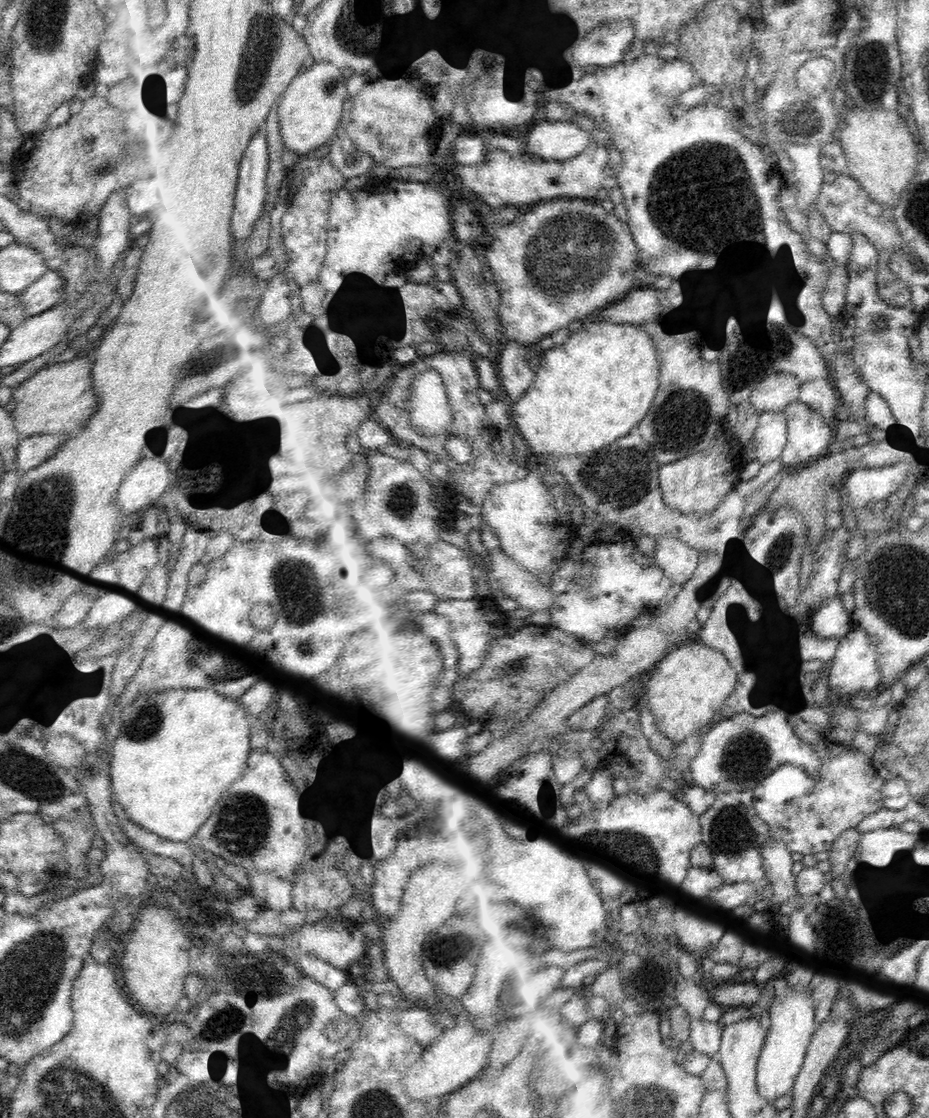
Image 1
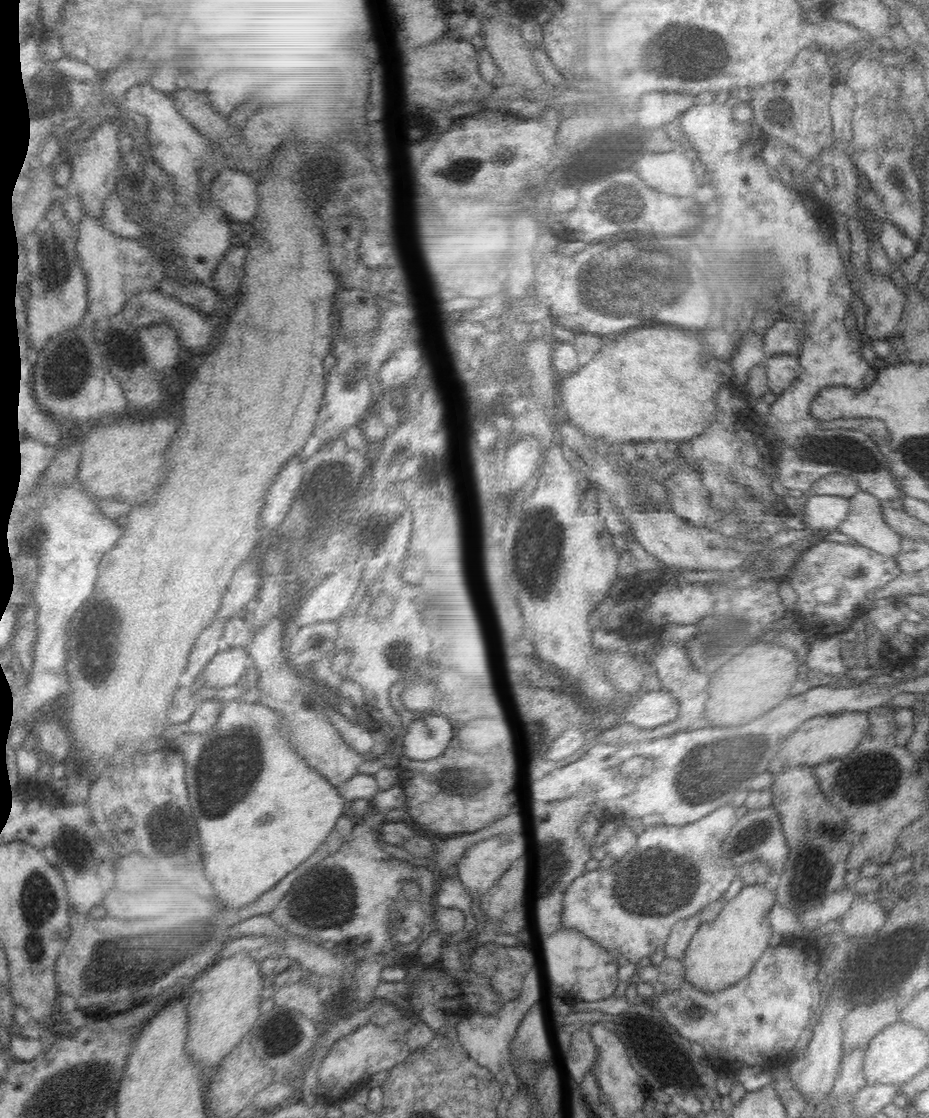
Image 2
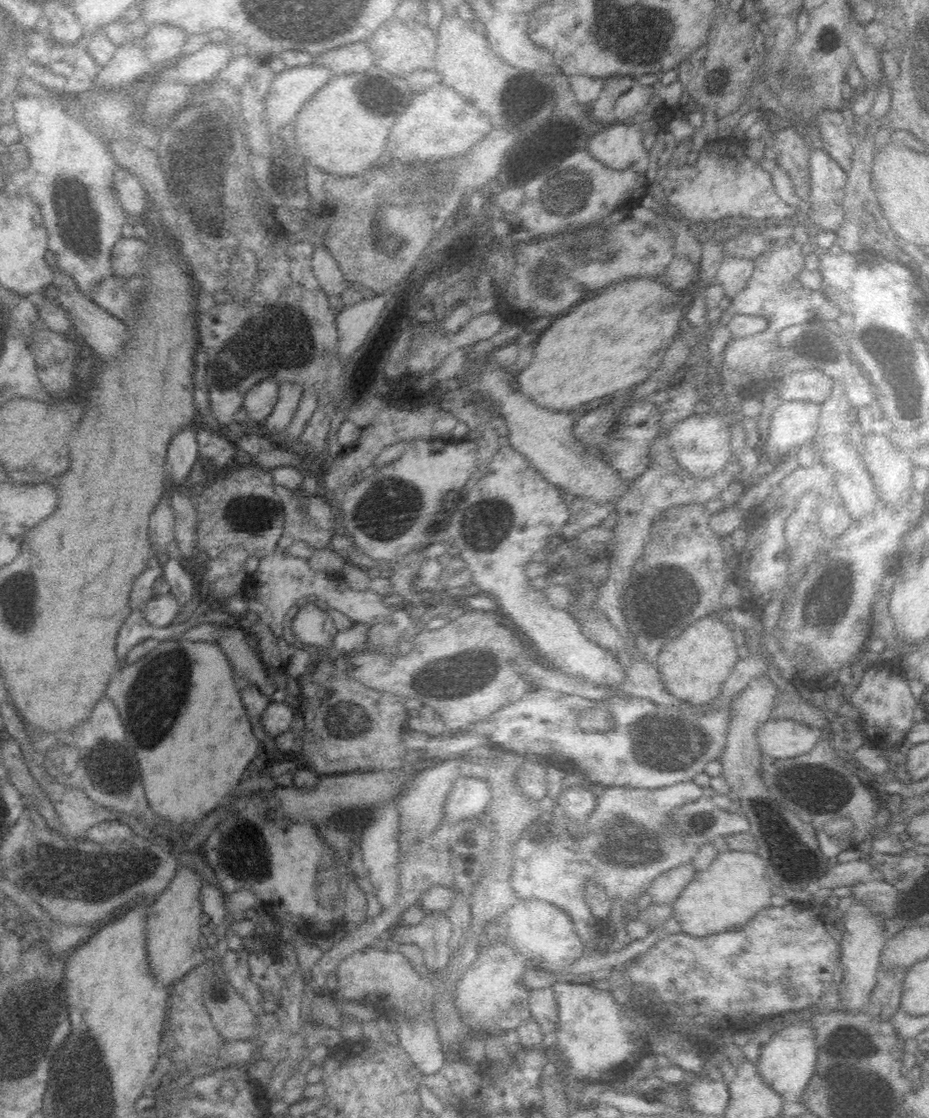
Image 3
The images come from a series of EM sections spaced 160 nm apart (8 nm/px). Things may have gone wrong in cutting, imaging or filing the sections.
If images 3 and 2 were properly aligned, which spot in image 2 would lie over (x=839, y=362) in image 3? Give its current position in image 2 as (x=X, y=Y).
(x=873, y=469)

